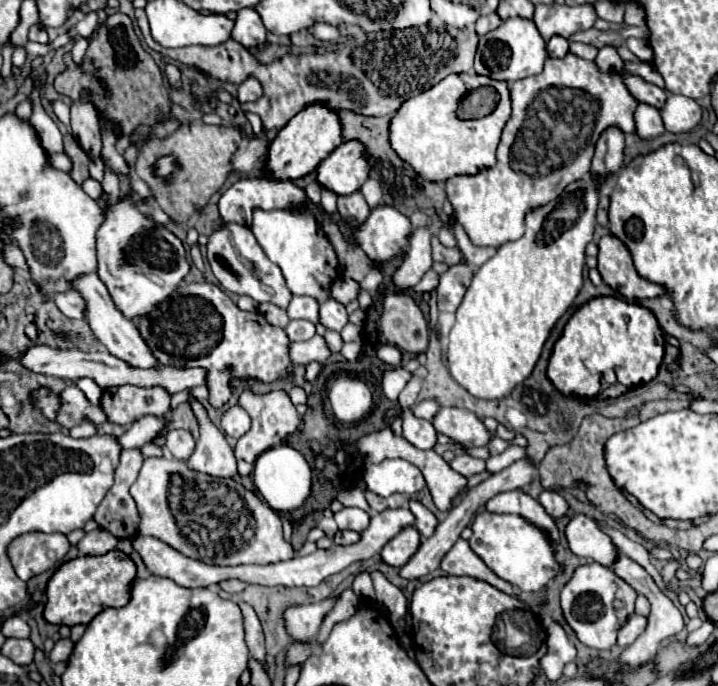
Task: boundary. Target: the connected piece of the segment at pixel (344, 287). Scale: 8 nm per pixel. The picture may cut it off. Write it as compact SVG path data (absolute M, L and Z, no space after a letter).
M337 277L331 285L331 297L343 305L347 305L349 301L357 299L359 295L359 283L355 283L353 279L347 277Z

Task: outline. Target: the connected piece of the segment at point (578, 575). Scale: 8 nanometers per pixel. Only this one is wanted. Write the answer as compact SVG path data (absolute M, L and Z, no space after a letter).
M595 561L575 569L571 581L561 591L561 609L567 625L575 631L577 639L593 649L611 649L617 643L619 629L633 615L635 589L617 577L609 567Z

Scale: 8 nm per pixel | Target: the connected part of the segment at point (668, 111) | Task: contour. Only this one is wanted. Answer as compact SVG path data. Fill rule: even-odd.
M669 95L665 107L661 109L665 129L669 133L687 133L701 121L701 107L695 99L685 95Z

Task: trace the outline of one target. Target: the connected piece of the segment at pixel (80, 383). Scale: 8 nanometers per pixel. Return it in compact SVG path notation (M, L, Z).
M77 379L77 387L85 393L85 397L89 399L91 405L99 405L99 397L101 397L103 391L99 389L99 385L95 381L91 381L91 379Z

